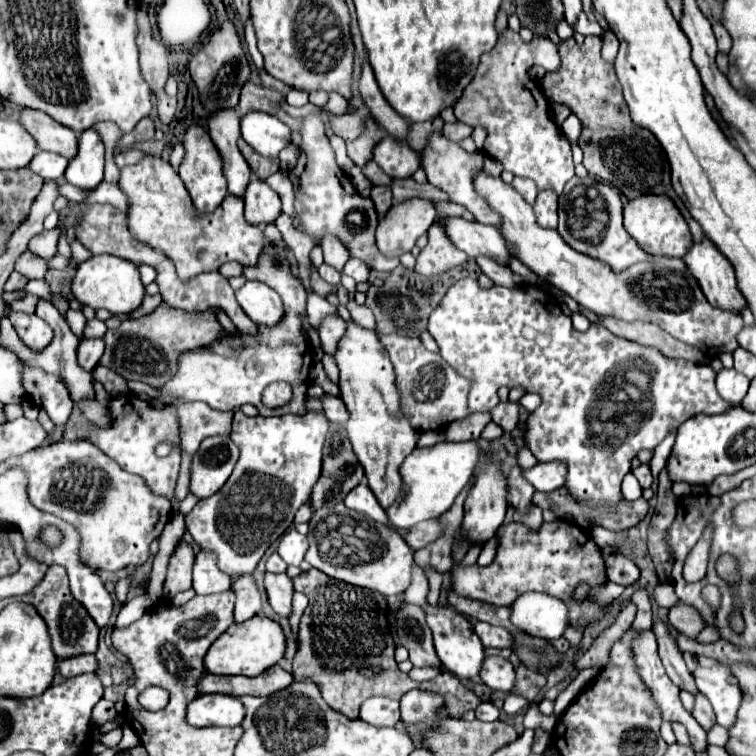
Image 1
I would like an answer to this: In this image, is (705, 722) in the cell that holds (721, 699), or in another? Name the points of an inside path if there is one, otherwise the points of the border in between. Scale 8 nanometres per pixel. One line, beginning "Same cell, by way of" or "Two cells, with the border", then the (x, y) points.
Two cells, with the border (701, 695), (706, 696), (706, 698), (708, 698), (708, 700), (711, 702), (713, 711), (716, 715), (717, 725)

